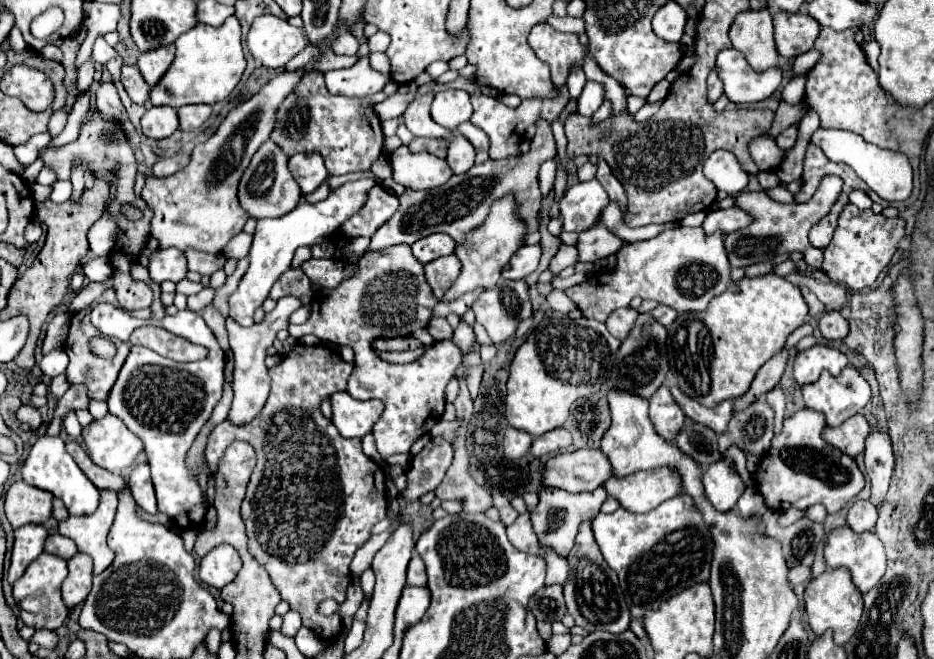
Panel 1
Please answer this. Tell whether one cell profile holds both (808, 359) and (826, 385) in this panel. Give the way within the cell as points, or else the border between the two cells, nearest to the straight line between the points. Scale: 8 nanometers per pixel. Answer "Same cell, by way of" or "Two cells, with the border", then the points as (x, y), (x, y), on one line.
Two cells, with the border (800, 388), (805, 384), (816, 382), (824, 371), (828, 371), (833, 376), (838, 376), (841, 370), (850, 363)

